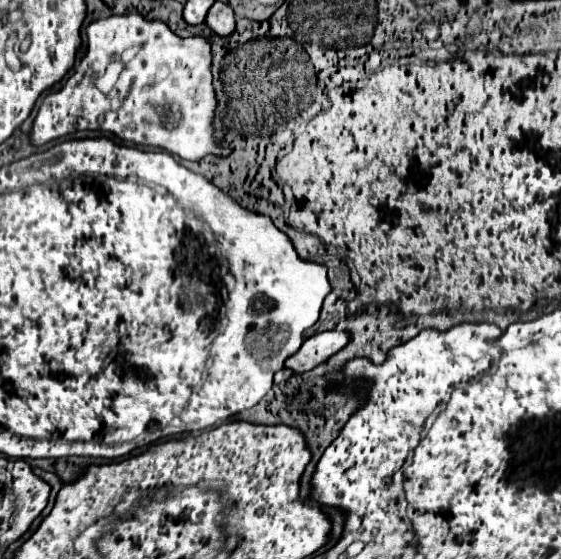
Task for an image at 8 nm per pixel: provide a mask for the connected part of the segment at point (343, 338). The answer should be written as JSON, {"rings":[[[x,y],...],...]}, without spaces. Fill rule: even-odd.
{"rings":[[[340,331],[316,333],[304,341],[304,345],[294,357],[286,361],[286,369],[292,369],[294,373],[306,373],[316,365],[328,361],[346,343],[348,343],[348,333],[340,333]]]}

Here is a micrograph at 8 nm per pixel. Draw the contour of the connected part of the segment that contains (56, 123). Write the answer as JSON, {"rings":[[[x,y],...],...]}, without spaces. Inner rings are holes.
{"rings":[[[138,13],[110,15],[86,27],[86,55],[74,75],[60,91],[44,97],[30,129],[30,143],[44,145],[78,129],[112,133],[136,145],[162,147],[186,161],[200,161],[206,155],[228,157],[232,151],[220,147],[214,137],[216,91],[212,85],[212,47],[204,37],[182,39],[162,21],[148,21]],[[142,43],[142,51],[130,63],[130,81],[120,81],[110,95],[94,87],[106,65],[124,49]]]}

